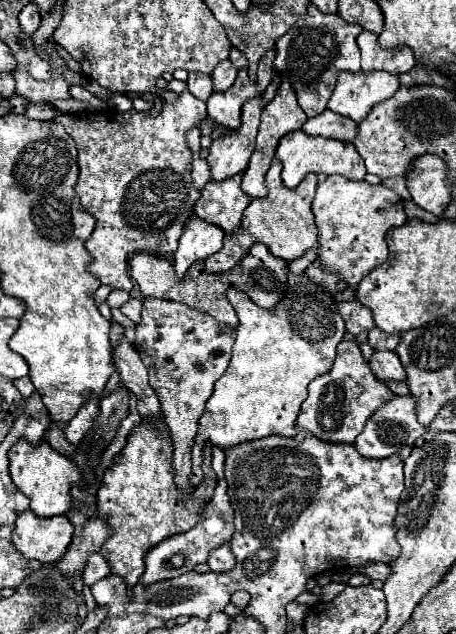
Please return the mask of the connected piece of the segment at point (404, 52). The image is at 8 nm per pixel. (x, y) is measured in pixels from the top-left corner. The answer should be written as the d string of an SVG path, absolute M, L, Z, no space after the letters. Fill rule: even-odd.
M363 31L357 37L359 49L361 49L361 69L363 71L389 71L393 75L401 75L409 69L415 67L415 57L413 51L407 45L399 45L397 49L383 49L377 43L377 35Z

